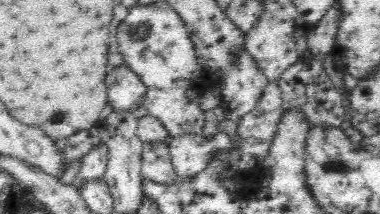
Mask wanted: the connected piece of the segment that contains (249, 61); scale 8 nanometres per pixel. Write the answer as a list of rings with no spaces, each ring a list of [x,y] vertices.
[[[243,49],[230,70],[222,77],[220,105],[226,118],[239,124],[243,115],[257,107],[268,83],[265,74],[253,61],[253,56]]]

